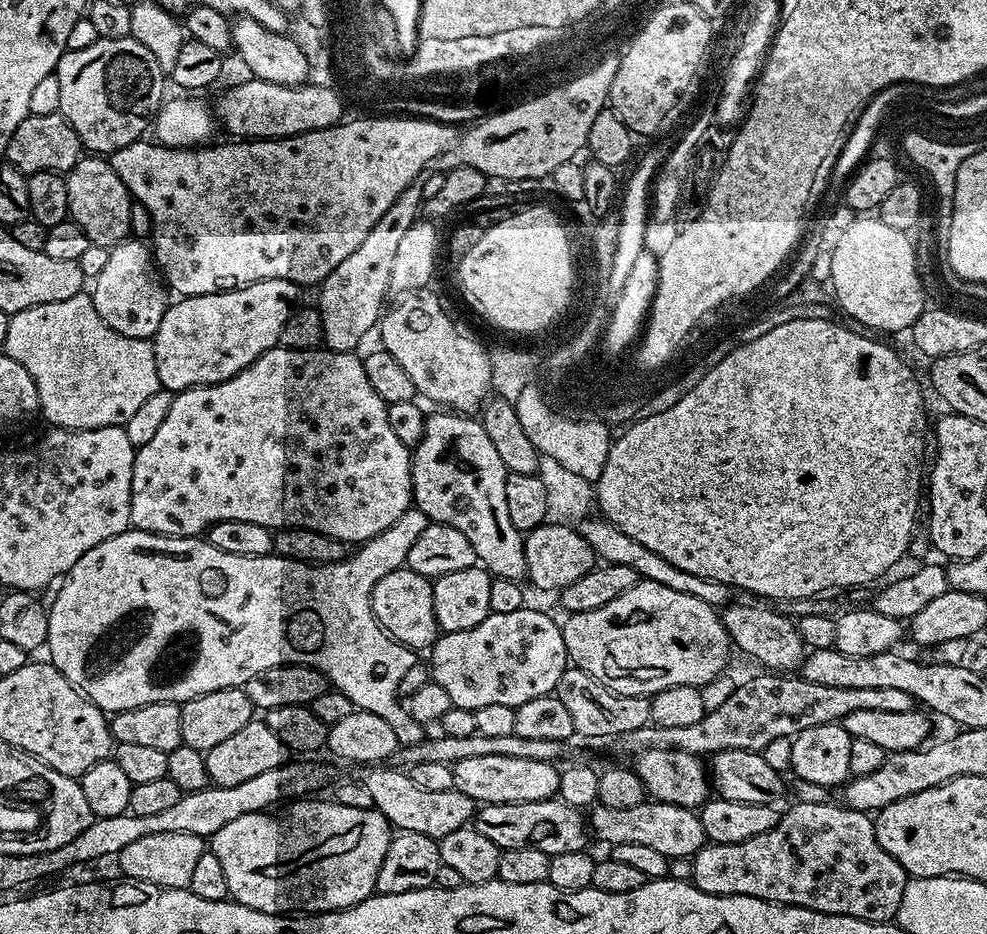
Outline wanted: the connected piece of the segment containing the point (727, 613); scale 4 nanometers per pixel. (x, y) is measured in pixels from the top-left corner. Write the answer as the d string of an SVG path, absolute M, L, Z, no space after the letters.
M732 602L723 609L722 619L724 621L724 629L728 631L729 641L733 645L736 644L749 656L752 660L757 660L760 664L765 664L765 669L771 670L776 674L784 674L789 670L799 669L805 655L806 649L802 638L800 637L800 632L796 628L795 623L789 617L785 616L783 611L774 609L772 606L765 606L760 602L752 602L756 604L736 604L737 602Z

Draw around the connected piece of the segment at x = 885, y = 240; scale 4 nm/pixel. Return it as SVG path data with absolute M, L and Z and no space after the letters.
M876 214L857 215L850 226L835 237L836 245L830 248L830 288L839 311L844 311L845 317L877 327L887 334L900 332L903 328L904 331L911 329L912 323L923 314L926 307L912 238L909 233L894 230L894 226L886 226L886 222L882 222Z

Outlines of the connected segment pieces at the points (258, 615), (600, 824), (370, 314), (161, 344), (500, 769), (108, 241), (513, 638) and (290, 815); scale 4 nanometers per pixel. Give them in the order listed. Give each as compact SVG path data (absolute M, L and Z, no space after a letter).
M410 506L382 534L363 541L356 553L345 555L343 560L333 564L304 564L300 560L287 560L284 556L243 556L242 554L226 554L226 550L214 550L214 546L208 544L207 539L193 538L191 536L161 536L158 532L141 532L129 530L94 546L94 550L86 550L78 562L63 577L62 583L55 589L56 597L48 608L48 643L46 652L49 652L50 662L68 679L75 688L79 688L89 700L94 701L106 714L115 714L122 710L134 710L138 706L157 704L158 702L170 702L182 705L190 698L198 698L202 694L210 694L210 690L222 690L223 688L239 688L254 674L262 674L262 670L277 668L283 664L305 664L308 668L316 668L328 679L329 685L335 691L346 694L350 698L353 709L361 712L376 714L390 724L391 729L397 735L400 746L409 744L421 744L426 739L425 725L419 724L413 718L412 713L402 703L402 697L398 690L398 682L410 666L418 663L418 656L413 649L405 644L400 644L385 632L383 626L376 621L376 615L372 609L372 591L374 586L390 570L398 570L408 563L410 546L426 530L430 523L428 516L422 514L422 510Z
M648 798L643 804L629 806L627 810L610 810L610 806L597 803L587 813L586 819L591 835L595 839L597 836L605 846L635 842L641 846L650 846L653 850L658 850L658 854L674 860L695 856L706 843L699 811L661 800Z
M411 184L378 218L378 222L362 238L362 243L358 245L358 250L350 254L350 258L338 262L334 270L319 285L320 317L322 318L322 330L324 331L323 343L333 352L351 352L359 349L359 344L363 342L364 335L368 331L377 327L378 321L385 311L384 295L390 292L390 274L394 267L394 257L398 250L398 245L402 234L410 230L410 226L417 223L418 213L422 208L422 197L420 194L420 184Z
M266 278L265 280L254 282L253 284L233 286L223 292L202 294L201 296L186 296L177 299L175 302L169 303L166 314L162 314L162 322L158 326L156 335L152 340L152 349L154 350L154 358L156 359L156 369L158 370L158 378L160 379L161 389L173 394L185 392L188 388L200 388L204 384L220 384L223 380L234 378L242 370L246 370L246 366L253 364L259 356L266 354L272 348L277 347L277 345L280 344L282 326L286 326L286 322L290 318L290 314L294 311L297 305L301 303L300 292L302 292L301 285L290 282L286 278Z
M482 754L478 758L462 758L452 765L454 788L482 804L509 804L510 802L538 802L553 799L560 790L561 769L553 762L534 762L534 758L506 758L502 754Z
M96 154L85 155L66 173L68 215L77 224L90 244L113 248L130 236L130 210L134 203L127 186L118 178L107 159Z
M525 606L514 614L489 612L478 626L437 635L430 649L430 680L450 694L453 708L510 706L555 693L558 678L569 667L564 630L544 612Z
M300 798L287 805L288 813L285 816L272 816L271 811L255 812L254 814L242 814L242 818L234 818L218 834L210 838L210 850L222 862L222 870L226 873L226 886L231 899L238 904L245 904L259 912L274 912L277 914L319 914L322 912L338 912L342 908L352 908L358 902L362 902L366 897L376 892L376 879L378 870L382 867L382 858L386 858L386 850L390 846L394 835L393 829L388 823L388 819L376 811L375 808L366 810L354 810L354 806L342 806L331 799L324 798Z

